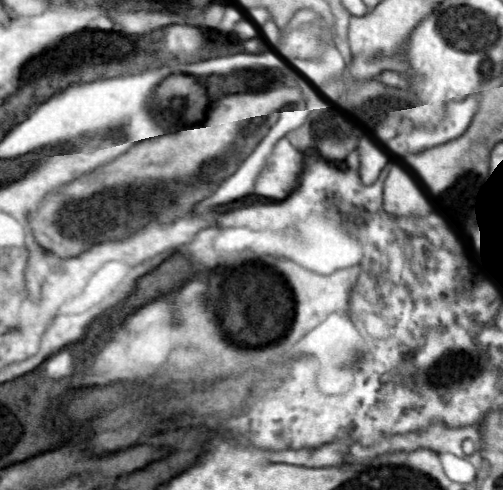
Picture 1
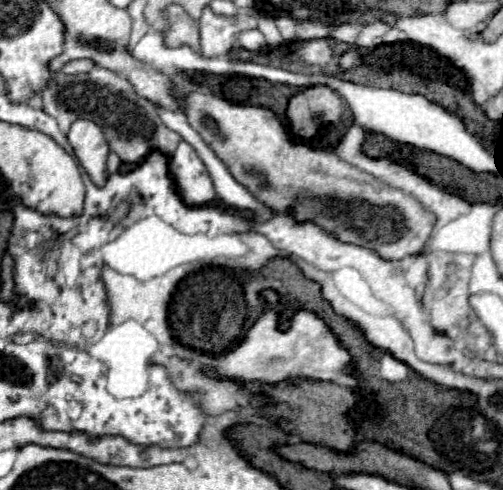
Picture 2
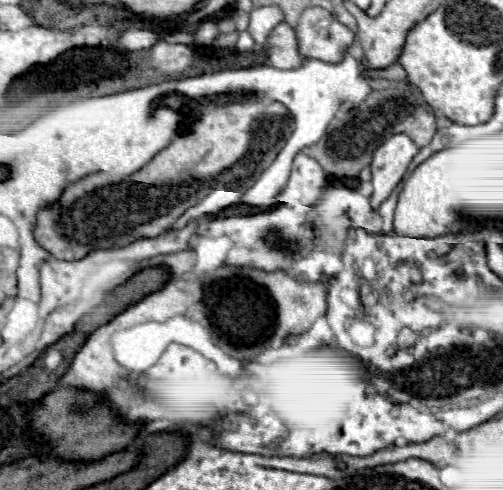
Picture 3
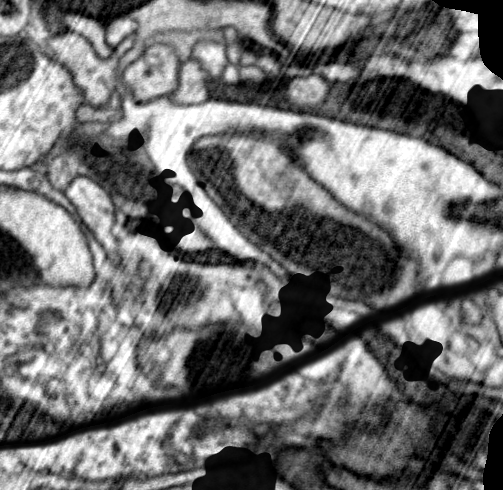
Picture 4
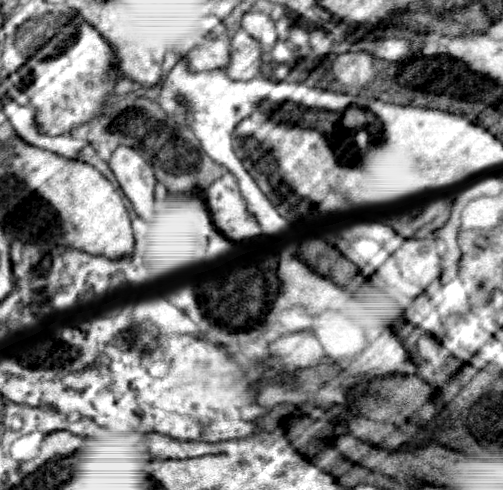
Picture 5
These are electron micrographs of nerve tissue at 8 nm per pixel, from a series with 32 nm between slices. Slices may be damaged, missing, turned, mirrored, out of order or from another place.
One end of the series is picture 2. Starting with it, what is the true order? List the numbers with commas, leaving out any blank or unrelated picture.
2, 1, 5, 3, 4

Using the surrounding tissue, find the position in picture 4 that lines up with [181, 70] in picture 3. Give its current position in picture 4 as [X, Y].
[298, 103]

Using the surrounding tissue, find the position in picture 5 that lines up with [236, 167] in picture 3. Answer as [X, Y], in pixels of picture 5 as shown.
[296, 197]

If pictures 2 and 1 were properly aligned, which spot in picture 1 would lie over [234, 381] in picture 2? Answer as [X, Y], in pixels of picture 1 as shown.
[222, 378]

